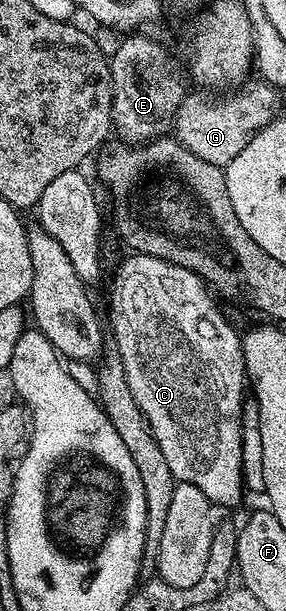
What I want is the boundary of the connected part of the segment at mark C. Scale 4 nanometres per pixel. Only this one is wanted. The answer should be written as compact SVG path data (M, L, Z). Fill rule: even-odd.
M130 253L129 258L121 262L117 275L113 278L113 291L109 294L109 322L113 325L113 338L117 341L115 353L121 357L123 372L127 372L127 384L131 388L131 396L135 396L135 404L149 421L151 432L163 452L163 460L167 460L167 468L171 468L177 482L193 484L201 489L203 495L212 504L233 506L243 495L241 481L241 403L247 397L247 379L245 377L245 361L241 351L241 334L233 331L233 326L225 322L219 307L213 303L214 295L204 278L182 266L159 260L155 256Z

